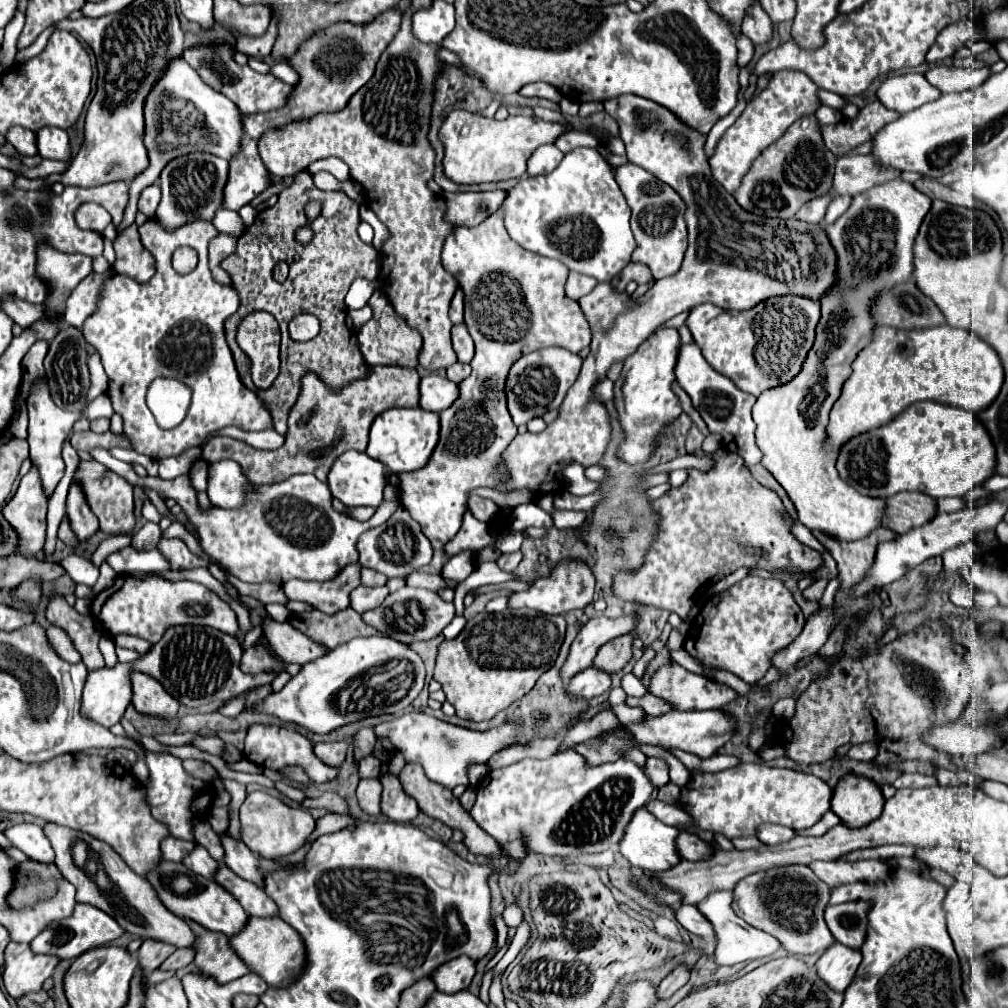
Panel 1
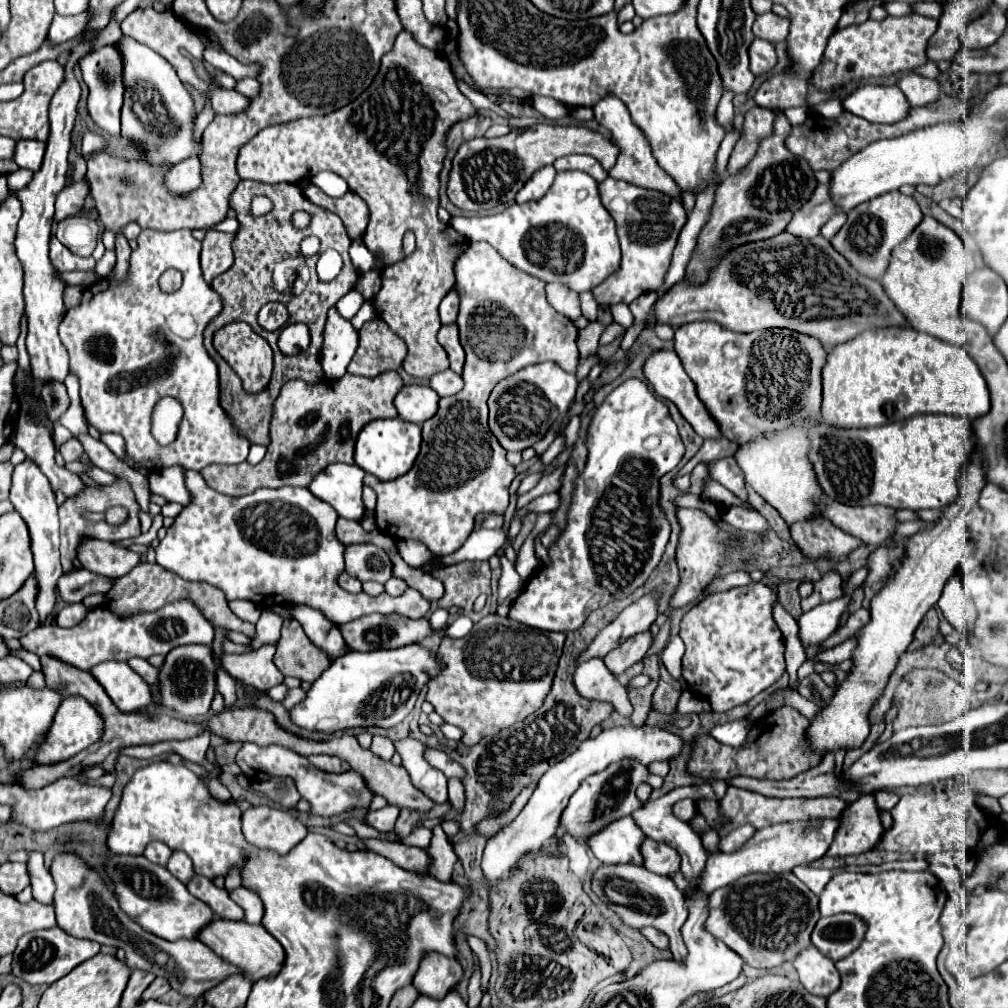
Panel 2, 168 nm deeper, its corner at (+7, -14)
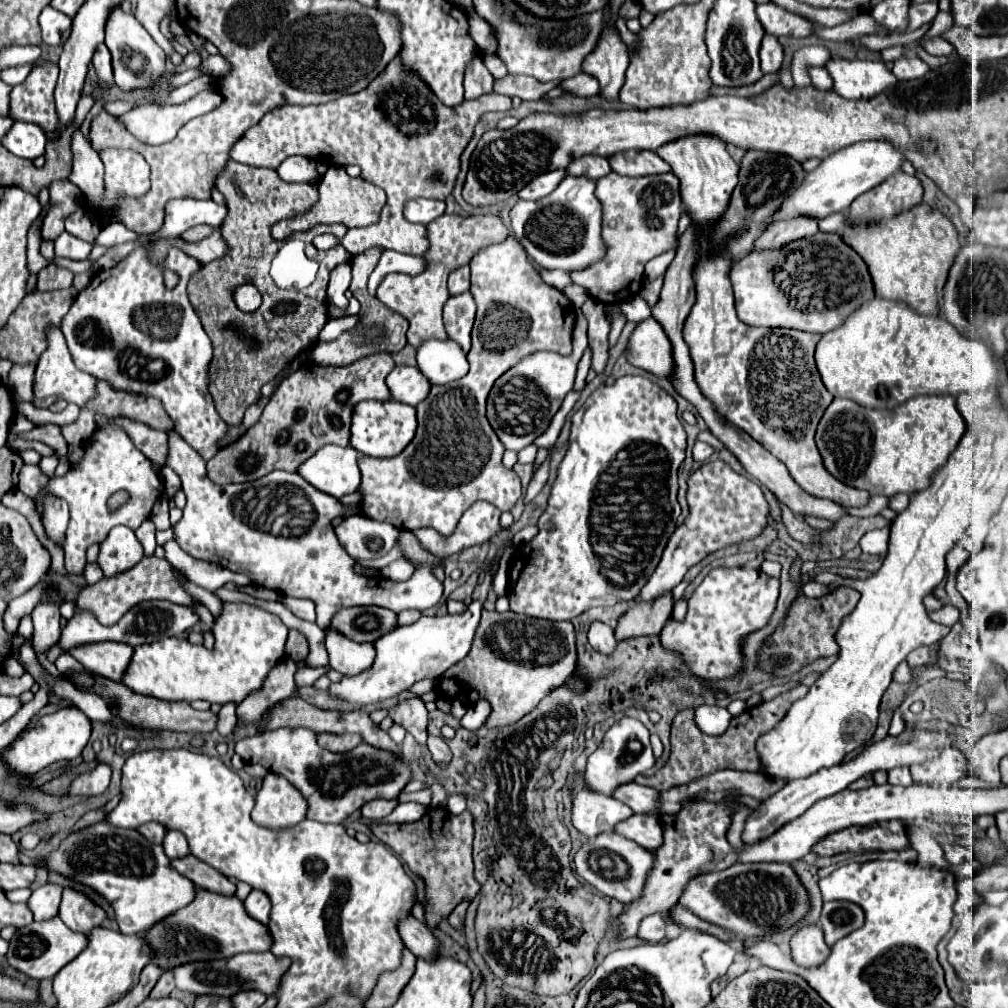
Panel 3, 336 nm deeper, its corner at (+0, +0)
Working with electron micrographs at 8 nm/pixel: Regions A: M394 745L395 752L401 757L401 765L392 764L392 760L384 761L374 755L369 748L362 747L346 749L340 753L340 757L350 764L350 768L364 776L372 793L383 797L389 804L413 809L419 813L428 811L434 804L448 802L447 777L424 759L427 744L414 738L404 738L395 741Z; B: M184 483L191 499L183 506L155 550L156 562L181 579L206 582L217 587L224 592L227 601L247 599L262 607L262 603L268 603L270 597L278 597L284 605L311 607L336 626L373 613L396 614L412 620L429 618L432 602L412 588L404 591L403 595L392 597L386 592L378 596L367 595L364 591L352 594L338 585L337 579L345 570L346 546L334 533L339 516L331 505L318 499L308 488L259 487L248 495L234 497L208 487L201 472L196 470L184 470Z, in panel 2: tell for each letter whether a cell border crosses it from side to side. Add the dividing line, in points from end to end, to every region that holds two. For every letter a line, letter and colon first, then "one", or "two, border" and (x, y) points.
A: two, border (401, 764), (408, 773), (409, 779), (434, 803)
B: one

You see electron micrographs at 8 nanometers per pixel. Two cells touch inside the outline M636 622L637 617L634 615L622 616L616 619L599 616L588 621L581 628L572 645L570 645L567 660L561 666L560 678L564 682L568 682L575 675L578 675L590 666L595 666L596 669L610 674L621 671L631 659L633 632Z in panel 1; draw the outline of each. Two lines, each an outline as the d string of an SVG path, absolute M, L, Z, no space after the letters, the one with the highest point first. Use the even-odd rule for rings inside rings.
M634 615L616 619L599 616L588 621L570 645L567 660L561 666L560 678L568 682L587 667L592 666L599 647L620 635L633 634L636 622L637 617Z
M633 634L620 635L599 647L592 666L610 674L618 673L630 661L632 655Z

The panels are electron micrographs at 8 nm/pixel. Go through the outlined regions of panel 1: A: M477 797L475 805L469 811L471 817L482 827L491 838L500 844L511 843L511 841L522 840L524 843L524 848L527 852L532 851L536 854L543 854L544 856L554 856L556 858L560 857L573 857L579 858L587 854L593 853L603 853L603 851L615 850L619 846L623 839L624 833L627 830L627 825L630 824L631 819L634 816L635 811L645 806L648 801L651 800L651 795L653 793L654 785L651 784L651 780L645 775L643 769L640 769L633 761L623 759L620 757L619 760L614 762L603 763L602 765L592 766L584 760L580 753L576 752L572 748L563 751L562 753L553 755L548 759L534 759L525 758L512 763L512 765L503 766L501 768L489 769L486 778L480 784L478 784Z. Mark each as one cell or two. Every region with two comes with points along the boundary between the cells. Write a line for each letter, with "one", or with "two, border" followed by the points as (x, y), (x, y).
A: one

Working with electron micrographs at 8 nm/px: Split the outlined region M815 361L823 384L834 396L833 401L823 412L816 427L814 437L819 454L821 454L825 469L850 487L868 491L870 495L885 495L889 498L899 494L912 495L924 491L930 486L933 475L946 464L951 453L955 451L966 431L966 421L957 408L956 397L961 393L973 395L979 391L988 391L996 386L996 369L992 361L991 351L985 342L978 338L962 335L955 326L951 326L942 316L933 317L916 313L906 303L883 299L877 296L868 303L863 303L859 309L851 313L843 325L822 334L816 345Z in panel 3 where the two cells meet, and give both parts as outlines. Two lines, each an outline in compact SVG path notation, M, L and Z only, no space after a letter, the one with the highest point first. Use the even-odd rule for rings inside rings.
M877 296L851 313L843 325L822 334L816 345L815 361L823 384L834 398L845 398L871 409L893 409L918 395L973 395L996 386L996 369L991 351L978 338L962 335L942 316L916 313L906 303Z
M918 395L918 397L914 397L910 399L910 401L893 409L871 409L858 405L855 401L850 401L849 399L833 398L832 403L827 406L827 409L823 412L823 416L821 416L821 420L819 420L817 424L814 440L817 449L819 449L819 454L821 454L825 469L827 469L833 477L837 478L838 481L842 481L842 483L850 485L850 487L855 487L855 489L868 491L872 496L885 495L891 498L899 494L912 495L927 489L927 487L930 486L933 475L946 464L951 453L955 451L957 445L961 442L965 431L966 421L957 408L956 398L952 397L952 395Z

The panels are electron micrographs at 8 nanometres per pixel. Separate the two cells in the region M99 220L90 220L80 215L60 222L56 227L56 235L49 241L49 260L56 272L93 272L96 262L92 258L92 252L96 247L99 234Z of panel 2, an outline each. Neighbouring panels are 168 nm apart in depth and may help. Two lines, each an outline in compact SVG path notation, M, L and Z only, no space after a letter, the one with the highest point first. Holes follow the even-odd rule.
M80 215L60 222L56 227L55 238L79 257L91 257L99 234L99 220L90 220Z
M55 237L49 241L49 260L56 272L93 272L97 262L92 256L79 257L79 255L72 253Z

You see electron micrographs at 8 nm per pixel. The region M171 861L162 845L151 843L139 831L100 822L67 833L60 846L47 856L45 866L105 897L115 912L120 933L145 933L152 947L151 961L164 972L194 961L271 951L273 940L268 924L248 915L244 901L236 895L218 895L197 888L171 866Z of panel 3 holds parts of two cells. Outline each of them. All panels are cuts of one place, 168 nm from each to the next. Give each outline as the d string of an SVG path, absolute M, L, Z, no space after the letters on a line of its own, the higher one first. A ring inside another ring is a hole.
M100 822L67 833L60 846L47 856L45 866L49 871L87 885L105 897L115 912L120 933L133 936L147 932L151 926L189 905L197 896L195 883L178 873L171 861L162 845L151 843L139 831Z
M200 888L189 905L151 926L145 935L152 947L151 961L163 968L164 972L194 961L227 958L246 952L271 951L273 942L268 924L248 915L244 901L236 895L218 895Z

